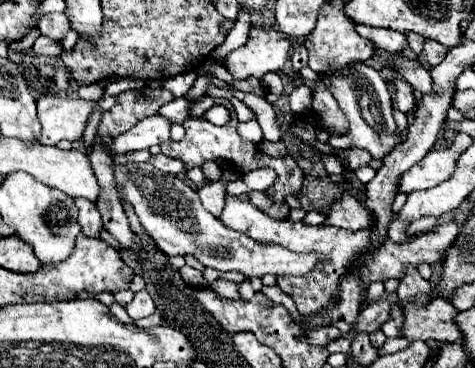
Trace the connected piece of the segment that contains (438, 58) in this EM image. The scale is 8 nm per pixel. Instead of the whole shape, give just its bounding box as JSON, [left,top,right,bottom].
[418,40,448,66]

